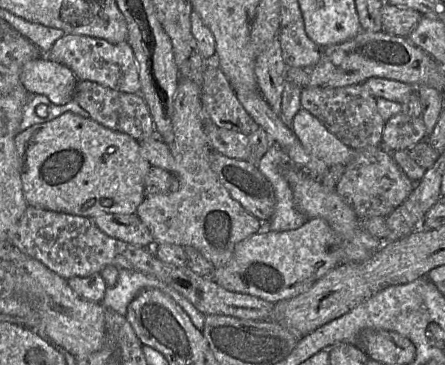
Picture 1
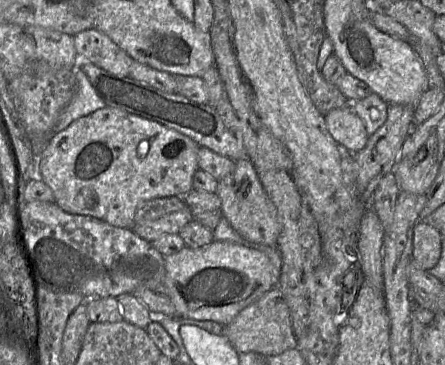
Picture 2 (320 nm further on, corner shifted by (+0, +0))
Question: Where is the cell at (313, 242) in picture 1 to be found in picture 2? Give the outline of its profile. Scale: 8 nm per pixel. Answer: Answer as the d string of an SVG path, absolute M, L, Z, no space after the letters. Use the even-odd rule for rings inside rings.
M214 240L201 248L184 247L165 257L163 288L181 318L213 321L226 326L247 306L278 286L280 272L263 252Z

